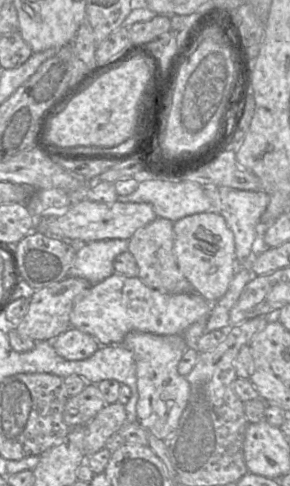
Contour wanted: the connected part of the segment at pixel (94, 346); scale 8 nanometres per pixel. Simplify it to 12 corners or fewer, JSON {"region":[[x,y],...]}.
{"region":[[72,327],[52,344],[69,361],[87,359],[100,347]]}

